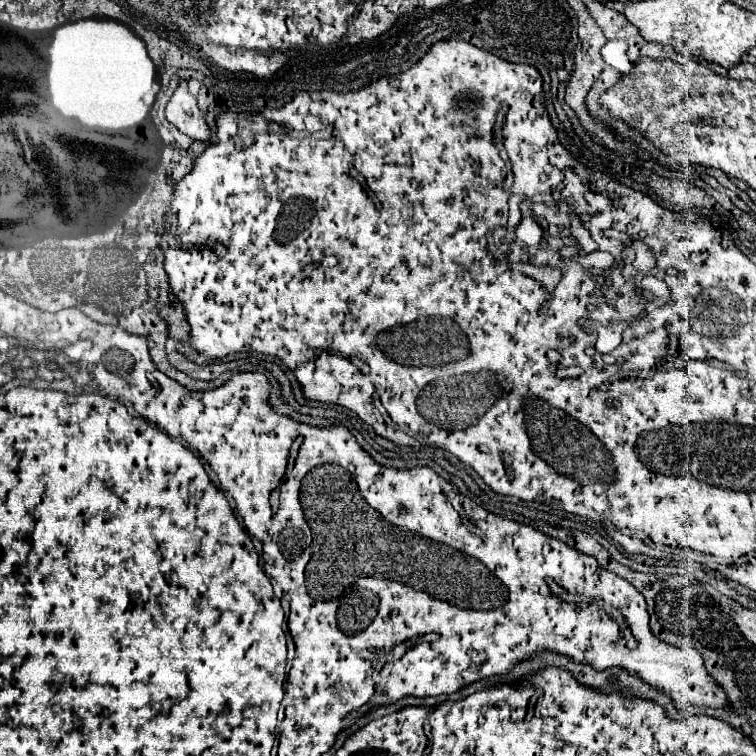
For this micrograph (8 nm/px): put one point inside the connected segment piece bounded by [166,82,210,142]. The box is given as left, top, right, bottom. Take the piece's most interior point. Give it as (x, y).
(182, 111)

